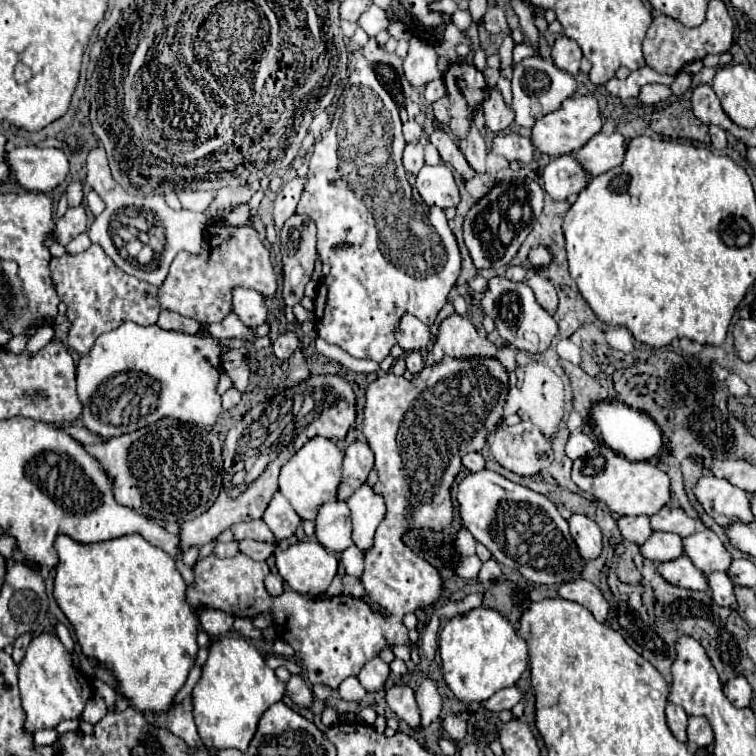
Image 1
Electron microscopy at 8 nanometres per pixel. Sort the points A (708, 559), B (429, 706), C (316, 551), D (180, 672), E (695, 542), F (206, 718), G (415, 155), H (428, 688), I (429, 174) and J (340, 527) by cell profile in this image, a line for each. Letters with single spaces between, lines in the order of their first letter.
A E
B H
C
D
F
G
I
J

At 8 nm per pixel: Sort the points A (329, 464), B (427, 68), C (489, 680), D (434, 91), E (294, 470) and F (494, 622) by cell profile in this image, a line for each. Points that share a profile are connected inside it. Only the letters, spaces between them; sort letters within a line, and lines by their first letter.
A E
B
C F
D

